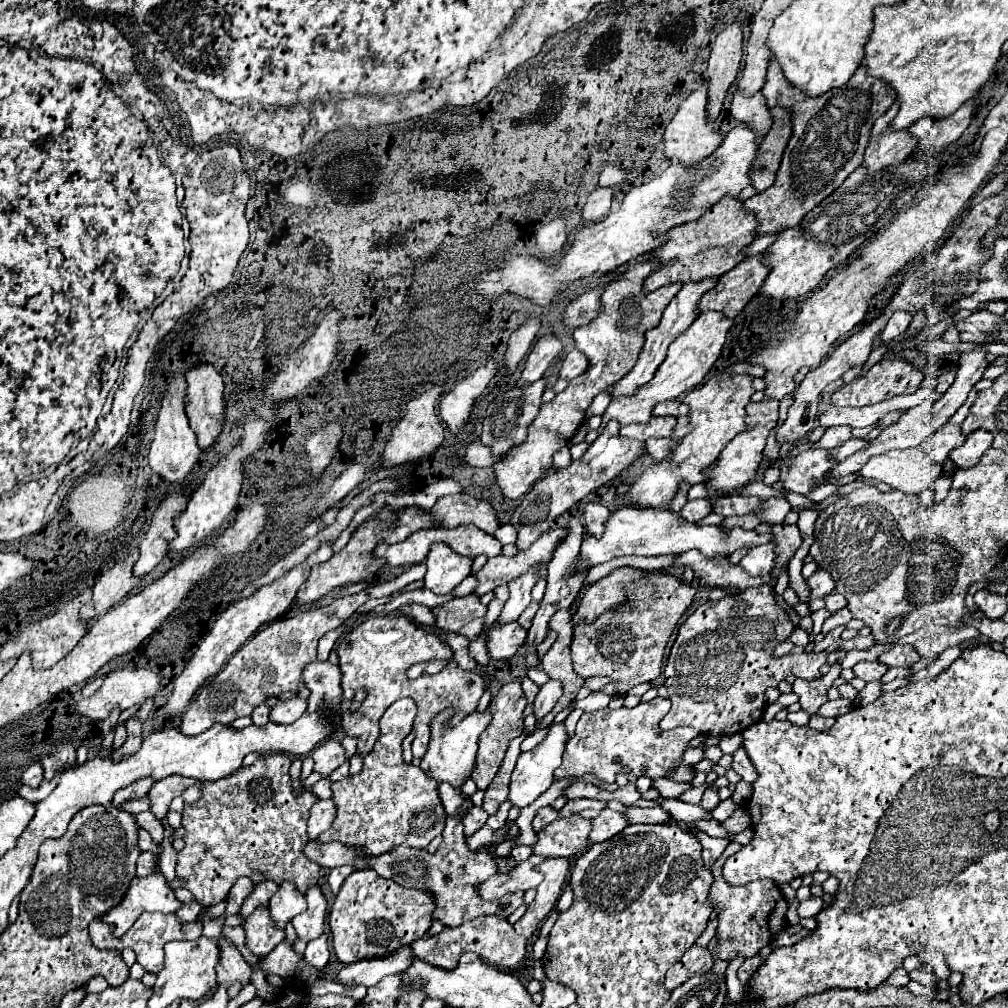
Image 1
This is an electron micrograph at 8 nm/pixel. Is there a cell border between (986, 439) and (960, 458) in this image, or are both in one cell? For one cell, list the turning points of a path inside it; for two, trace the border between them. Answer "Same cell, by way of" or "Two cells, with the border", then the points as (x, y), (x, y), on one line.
Same cell, by way of (969, 453)

